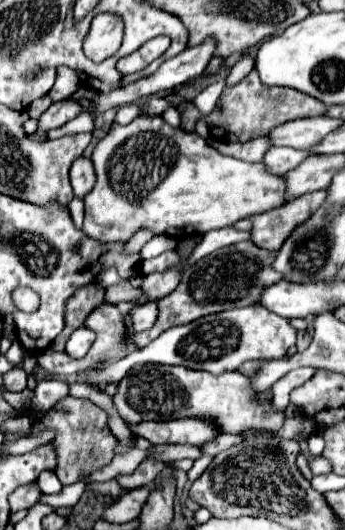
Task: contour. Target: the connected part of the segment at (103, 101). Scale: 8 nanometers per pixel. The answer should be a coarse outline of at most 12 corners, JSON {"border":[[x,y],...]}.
{"border":[[217,41],[185,49],[165,61],[153,77],[95,93],[97,111],[163,91],[201,77]]}

